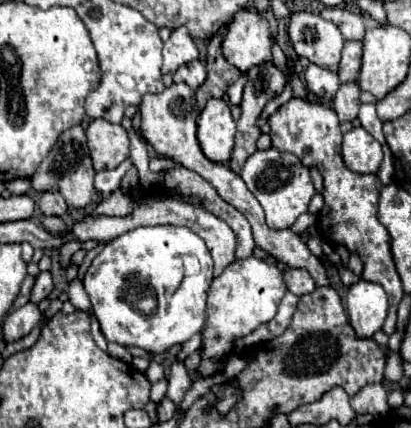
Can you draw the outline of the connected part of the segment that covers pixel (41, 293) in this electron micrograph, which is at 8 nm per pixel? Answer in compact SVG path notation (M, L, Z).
M42 271L42 273L36 277L36 283L34 283L34 287L32 287L30 301L32 301L32 303L40 303L40 301L46 299L50 293L52 293L52 277L50 277L48 271Z

